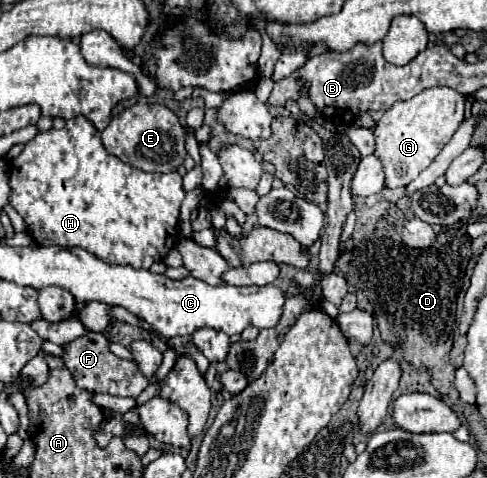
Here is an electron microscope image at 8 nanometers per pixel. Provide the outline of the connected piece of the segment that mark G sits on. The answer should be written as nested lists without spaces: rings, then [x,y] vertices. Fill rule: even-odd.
[[[427,88],[405,102],[395,102],[375,126],[375,156],[385,170],[385,188],[403,188],[425,170],[463,122],[465,96],[453,88]]]

